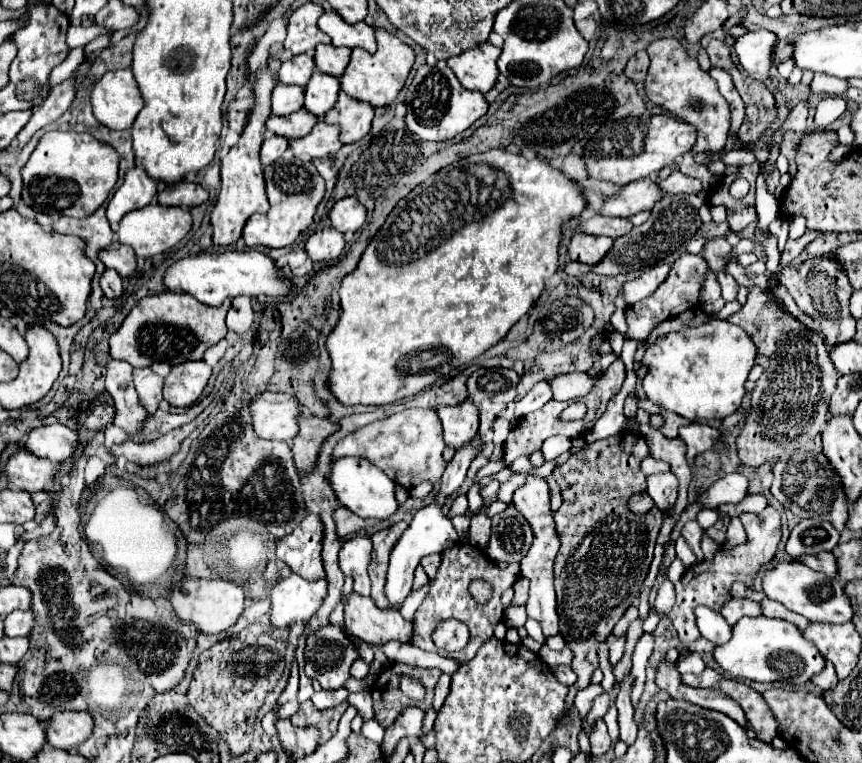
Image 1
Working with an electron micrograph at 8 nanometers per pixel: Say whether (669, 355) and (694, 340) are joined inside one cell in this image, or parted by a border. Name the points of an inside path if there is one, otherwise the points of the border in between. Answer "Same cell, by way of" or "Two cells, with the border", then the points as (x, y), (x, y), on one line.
Same cell, by way of (683, 350)

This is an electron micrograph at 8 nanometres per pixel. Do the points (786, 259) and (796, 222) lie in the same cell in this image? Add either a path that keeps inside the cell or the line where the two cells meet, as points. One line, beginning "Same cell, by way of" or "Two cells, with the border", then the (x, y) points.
Two cells, with the border (789, 238), (791, 238), (792, 240), (799, 239), (799, 237), (802, 237), (808, 230)

